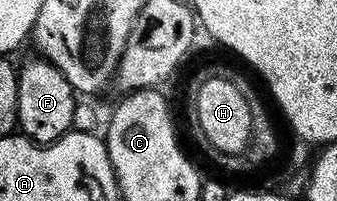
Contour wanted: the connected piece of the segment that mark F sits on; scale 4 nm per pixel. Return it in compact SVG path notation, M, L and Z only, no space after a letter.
M42 57L34 58L25 64L21 63L18 70L18 130L34 144L49 145L70 132L73 126L77 93L58 68Z

